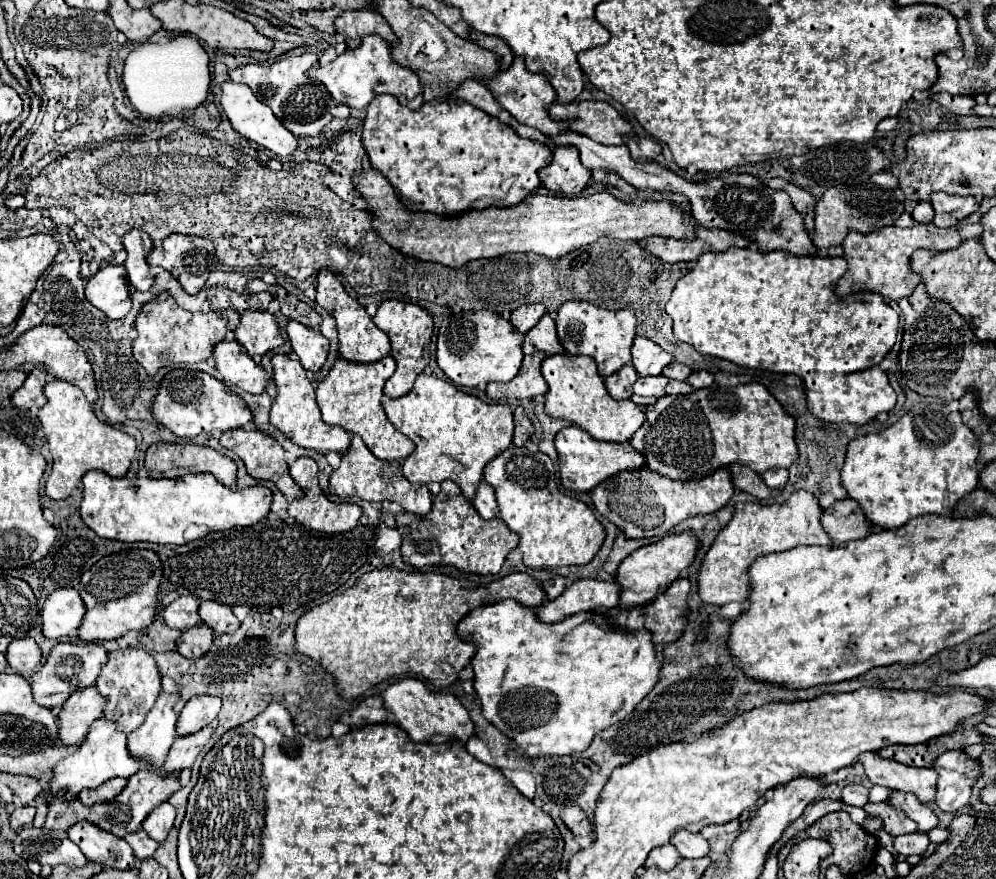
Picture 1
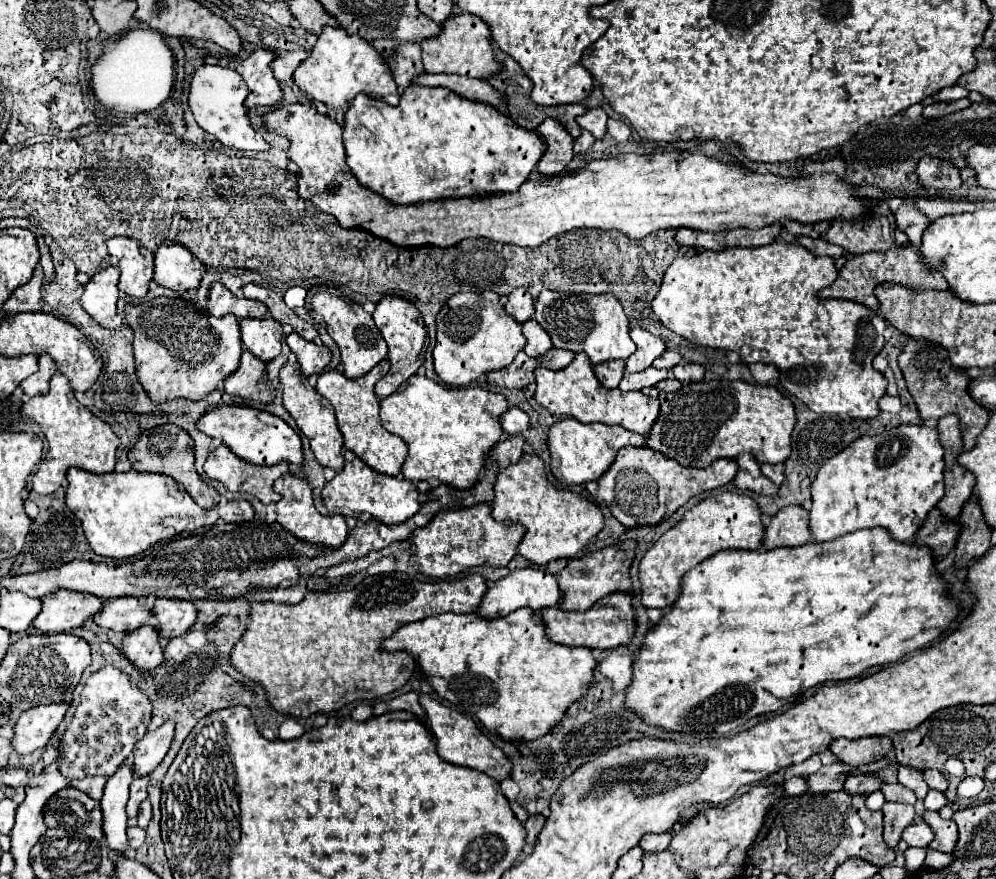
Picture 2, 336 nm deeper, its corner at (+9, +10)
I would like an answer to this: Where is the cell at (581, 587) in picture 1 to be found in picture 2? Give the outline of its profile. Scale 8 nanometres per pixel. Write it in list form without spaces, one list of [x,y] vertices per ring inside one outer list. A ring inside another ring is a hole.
[[[522,568],[522,570],[514,570],[510,574],[506,574],[504,578],[496,580],[492,586],[488,586],[478,614],[480,618],[502,618],[518,608],[532,608],[534,612],[546,606],[556,606],[560,602],[560,590],[558,590],[558,582],[552,574],[546,574],[542,570],[536,568]]]

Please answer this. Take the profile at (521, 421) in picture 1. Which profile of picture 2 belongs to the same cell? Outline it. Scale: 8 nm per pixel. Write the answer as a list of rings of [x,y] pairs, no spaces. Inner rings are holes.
[[[512,406],[512,408],[500,418],[500,424],[502,424],[504,432],[508,432],[508,434],[522,434],[524,430],[528,430],[528,414],[522,412],[520,408]]]

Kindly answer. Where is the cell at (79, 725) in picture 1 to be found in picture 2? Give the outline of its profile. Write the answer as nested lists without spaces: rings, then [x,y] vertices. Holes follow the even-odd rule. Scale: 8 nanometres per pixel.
[[[50,704],[22,712],[14,724],[12,748],[18,754],[30,754],[34,750],[42,750],[52,738],[58,724],[62,722],[66,710],[68,704]]]

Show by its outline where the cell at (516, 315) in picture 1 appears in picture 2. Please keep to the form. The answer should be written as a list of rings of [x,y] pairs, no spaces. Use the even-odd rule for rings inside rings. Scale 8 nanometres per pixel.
[[[516,288],[514,292],[510,292],[504,308],[520,324],[524,324],[526,320],[530,320],[534,316],[534,300],[528,294],[528,290],[524,290],[524,288]]]

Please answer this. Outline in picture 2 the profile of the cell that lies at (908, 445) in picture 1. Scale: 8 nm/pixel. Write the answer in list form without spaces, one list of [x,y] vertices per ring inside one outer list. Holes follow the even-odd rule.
[[[902,424],[880,436],[862,436],[840,454],[832,456],[816,474],[812,482],[812,508],[810,530],[814,542],[830,542],[848,532],[862,528],[886,528],[896,542],[910,544],[916,530],[926,520],[928,512],[938,504],[944,494],[944,448],[936,438],[936,428]]]

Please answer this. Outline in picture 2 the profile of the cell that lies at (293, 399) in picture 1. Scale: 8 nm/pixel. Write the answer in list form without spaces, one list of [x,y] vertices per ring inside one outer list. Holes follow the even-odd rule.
[[[284,364],[284,368],[280,370],[280,384],[284,388],[284,408],[290,412],[290,416],[296,420],[298,428],[308,436],[310,440],[310,448],[316,454],[318,462],[326,468],[332,468],[334,472],[340,472],[344,468],[344,456],[340,454],[344,444],[342,444],[342,432],[336,424],[336,416],[334,416],[334,408],[332,404],[326,402],[326,398],[322,398],[314,388],[306,388],[304,380],[302,380],[302,372],[300,366],[294,364]]]

